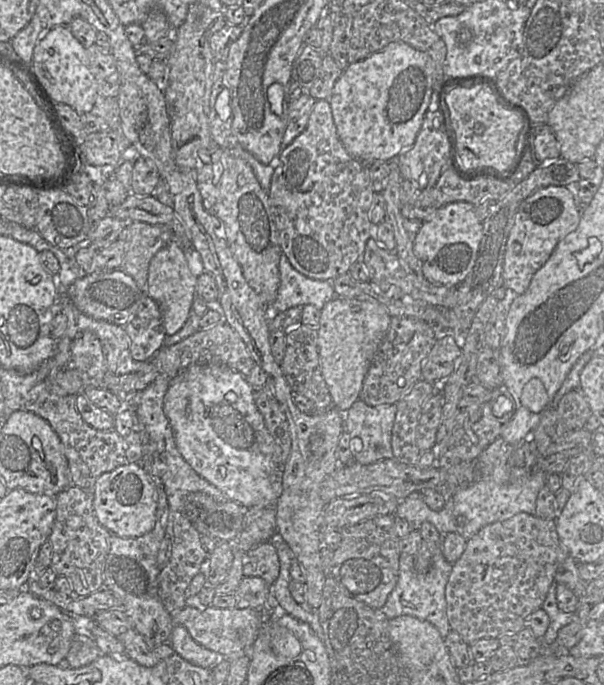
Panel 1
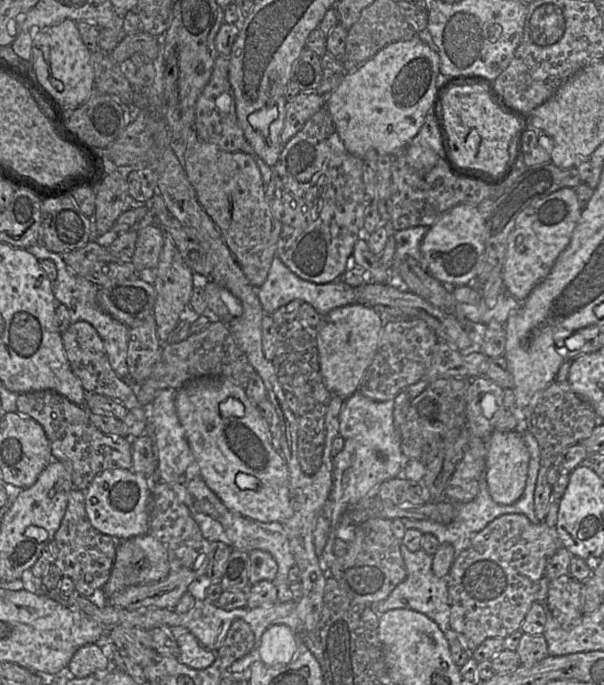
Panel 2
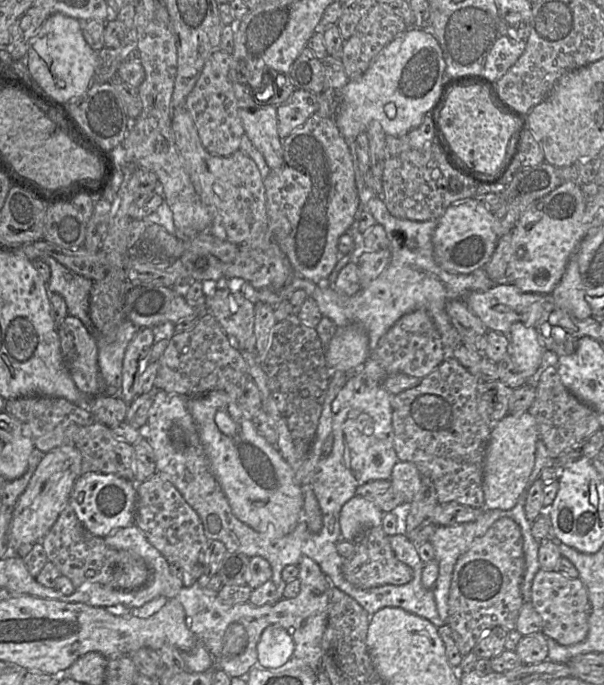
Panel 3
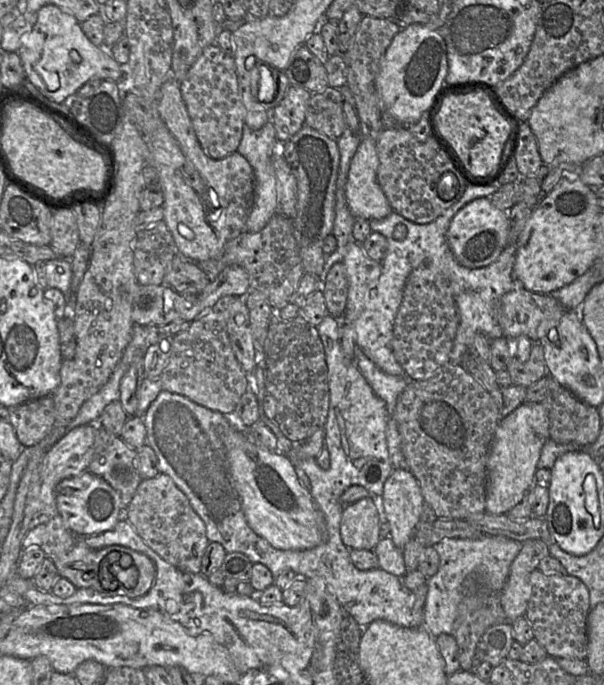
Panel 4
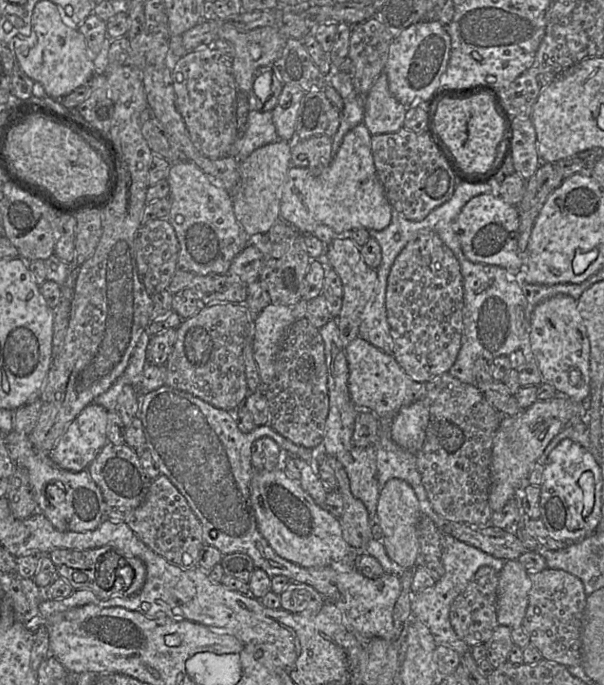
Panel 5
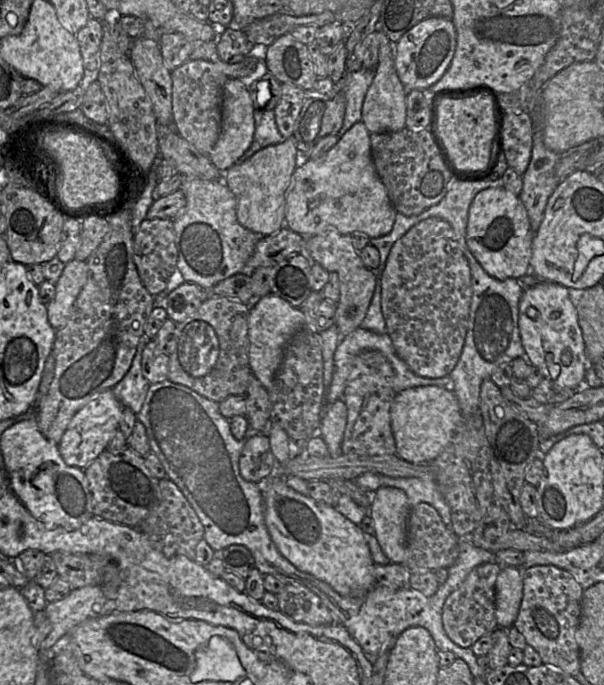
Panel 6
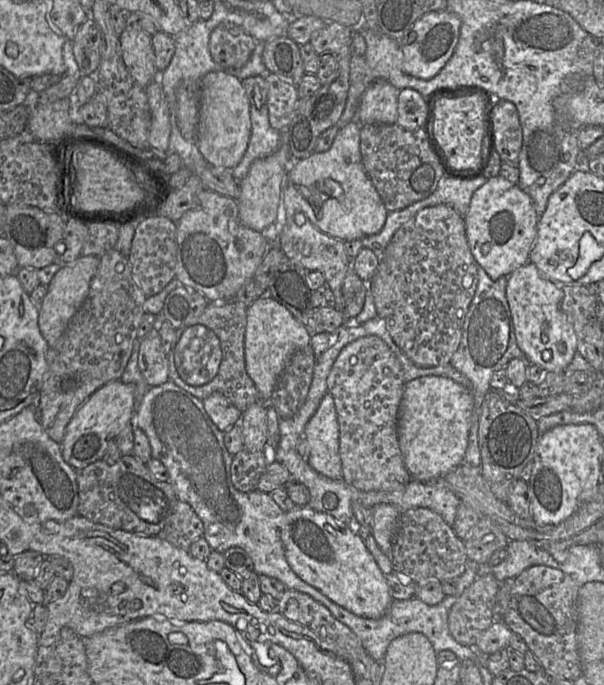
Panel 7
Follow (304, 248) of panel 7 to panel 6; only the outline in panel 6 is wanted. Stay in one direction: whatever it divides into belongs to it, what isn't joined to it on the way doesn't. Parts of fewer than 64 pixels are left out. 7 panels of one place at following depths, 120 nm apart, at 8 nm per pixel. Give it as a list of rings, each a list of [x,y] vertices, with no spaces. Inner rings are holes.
[[[330,232],[305,238],[307,238],[306,252],[312,262],[318,263],[329,273],[338,275],[340,297],[336,304],[335,325],[341,336],[345,337],[360,327],[374,293],[376,275],[373,270],[363,264],[359,252],[352,244],[350,235]]]

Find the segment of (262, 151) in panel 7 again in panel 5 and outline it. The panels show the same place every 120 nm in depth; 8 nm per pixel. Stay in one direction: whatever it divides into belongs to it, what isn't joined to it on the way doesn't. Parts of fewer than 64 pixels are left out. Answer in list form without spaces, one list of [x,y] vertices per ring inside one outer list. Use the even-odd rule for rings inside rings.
[[[250,109],[245,127],[234,142],[231,155],[243,160],[256,149],[279,140],[272,119],[272,111]]]

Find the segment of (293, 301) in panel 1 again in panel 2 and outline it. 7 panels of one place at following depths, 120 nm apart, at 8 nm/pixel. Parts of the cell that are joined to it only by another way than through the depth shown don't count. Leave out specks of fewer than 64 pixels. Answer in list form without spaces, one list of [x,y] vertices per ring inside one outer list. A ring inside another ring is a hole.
[[[275,256],[267,279],[259,288],[256,288],[257,295],[265,314],[272,315],[277,309],[285,307],[293,300],[301,300],[310,304],[318,314],[325,317],[331,310],[357,303],[355,289],[337,280],[325,284],[315,284],[299,278],[288,267],[286,267],[278,256]]]

